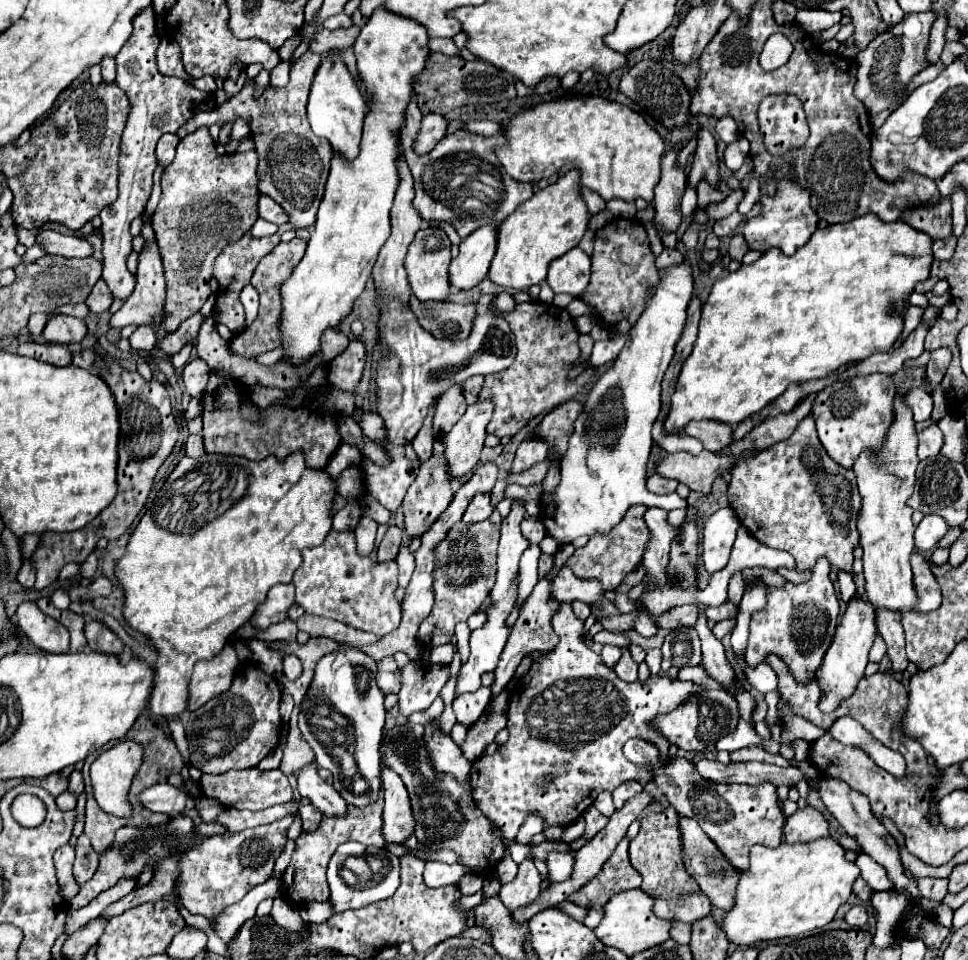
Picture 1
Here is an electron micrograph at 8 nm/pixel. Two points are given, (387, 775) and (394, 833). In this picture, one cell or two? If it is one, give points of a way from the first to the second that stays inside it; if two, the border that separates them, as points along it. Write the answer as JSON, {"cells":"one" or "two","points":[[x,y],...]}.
{"cells":"one","points":[[392,809]]}

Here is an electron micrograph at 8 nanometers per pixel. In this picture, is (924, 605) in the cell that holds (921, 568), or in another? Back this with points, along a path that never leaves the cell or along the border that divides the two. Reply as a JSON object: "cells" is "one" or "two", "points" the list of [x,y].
{"cells":"one","points":[[922,586]]}

